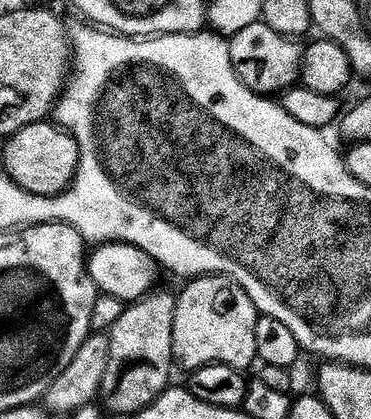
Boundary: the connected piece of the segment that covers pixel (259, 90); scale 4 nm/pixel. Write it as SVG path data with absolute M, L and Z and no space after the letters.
M257 22L246 26L228 40L228 49L232 59L232 71L237 80L248 87L249 93L275 97L275 92L284 92L300 78L300 64L304 61L304 48L293 37L274 34L270 26Z

